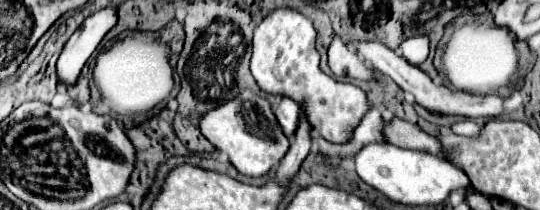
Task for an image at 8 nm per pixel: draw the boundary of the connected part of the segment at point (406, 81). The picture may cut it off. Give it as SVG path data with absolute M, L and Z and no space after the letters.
M356 42L356 52L370 62L376 70L384 72L386 76L390 76L404 92L412 94L416 98L416 102L420 106L424 106L426 110L434 110L440 114L460 114L466 118L496 118L504 114L504 98L500 96L476 96L476 94L468 94L468 92L458 92L458 90L450 90L442 84L434 84L428 74L424 74L420 68L404 62L404 58L400 58L396 52L388 50L384 44L380 42Z

